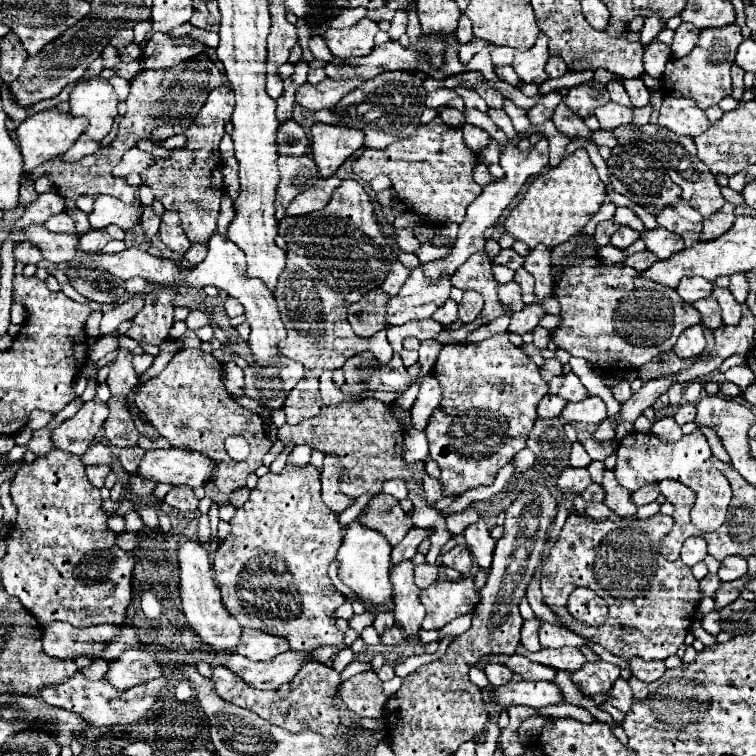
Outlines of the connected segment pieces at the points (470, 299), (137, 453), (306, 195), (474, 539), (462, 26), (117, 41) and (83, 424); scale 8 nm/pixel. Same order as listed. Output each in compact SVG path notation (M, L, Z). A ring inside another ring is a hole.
M467 291L459 303L459 319L463 323L471 323L483 309L483 297L475 291Z
M123 447L123 449L119 449L119 461L121 461L123 469L127 473L131 473L131 475L137 473L141 457L143 457L143 449L141 447Z
M333 175L329 179L319 179L313 189L303 191L301 195L297 195L291 201L291 205L287 207L287 215L309 215L313 211L321 211L329 203L329 199L331 199L333 191L339 187L339 183L341 183L341 179L337 175Z
M483 517L477 523L473 523L471 527L467 527L467 531L463 533L463 537L467 539L469 551L475 555L477 565L481 569L489 569L491 567L493 549L495 549L495 541L491 539L487 523L483 521Z
M461 13L461 17L459 17L459 27L457 27L455 33L459 33L461 43L471 41L471 37L473 37L473 31L471 31L471 19L467 19L465 13Z
M121 29L121 31L117 31L117 35L111 39L111 45L115 45L117 49L127 47L129 43L133 43L133 29Z
M93 399L81 407L77 415L55 427L51 441L55 449L69 451L73 455L83 455L87 447L93 443L99 427L105 423L109 409L99 399Z

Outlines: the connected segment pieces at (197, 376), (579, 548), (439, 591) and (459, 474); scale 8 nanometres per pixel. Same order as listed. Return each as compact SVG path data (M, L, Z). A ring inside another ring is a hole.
M181 349L173 355L169 365L153 379L139 383L135 393L135 407L147 417L147 421L159 431L161 437L169 439L173 447L195 449L217 461L213 473L213 483L221 493L231 493L245 485L249 473L253 473L261 463L263 455L271 449L271 439L265 435L263 419L257 413L241 407L221 383L223 367L221 363L201 349ZM241 435L251 445L251 457L245 461L233 461L225 451L225 437Z
M569 515L561 535L551 549L545 565L543 565L543 579L541 579L541 591L543 601L551 607L553 613L561 617L561 621L575 631L581 637L589 637L607 651L611 651L617 657L631 659L635 655L643 659L667 659L669 655L675 655L679 645L683 643L685 635L689 633L689 627L693 623L693 615L697 611L697 605L701 603L701 591L699 581L691 575L691 569L683 561L667 561L659 547L663 537L671 531L673 519L667 515L653 515L649 519L615 519L615 521L593 521L583 515ZM575 587L589 587L599 597L607 601L609 617L605 625L589 627L585 623L575 621L567 613L567 597Z
M473 579L457 581L437 581L435 585L421 591L421 603L427 609L427 615L421 623L423 629L441 629L457 615L469 613L473 605L479 603L479 593L473 587Z
M497 333L479 343L449 343L441 349L433 375L443 387L443 399L433 411L425 433L429 439L429 455L441 467L441 487L445 495L459 495L479 485L491 485L495 473L525 447L527 435L537 417L537 399L549 391L537 365L523 353L523 349L509 343L507 333Z

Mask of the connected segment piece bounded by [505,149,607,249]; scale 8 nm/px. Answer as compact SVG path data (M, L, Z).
M577 149L557 167L549 167L529 183L523 199L505 217L505 229L515 239L527 243L531 249L537 243L555 247L565 243L571 235L577 235L589 223L589 219L601 209L605 195L607 189L599 179L587 151Z

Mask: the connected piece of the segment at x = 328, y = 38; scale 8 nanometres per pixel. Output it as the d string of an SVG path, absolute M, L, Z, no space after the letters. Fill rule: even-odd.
M361 19L351 29L333 29L329 27L325 33L325 43L331 49L331 53L339 59L349 57L361 57L369 55L373 51L373 37L379 31L379 25L371 19Z

